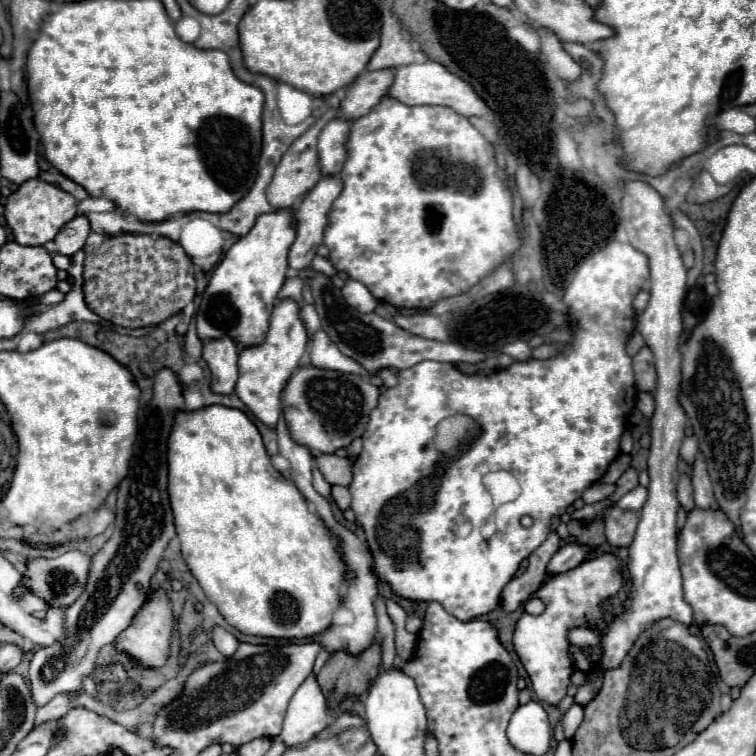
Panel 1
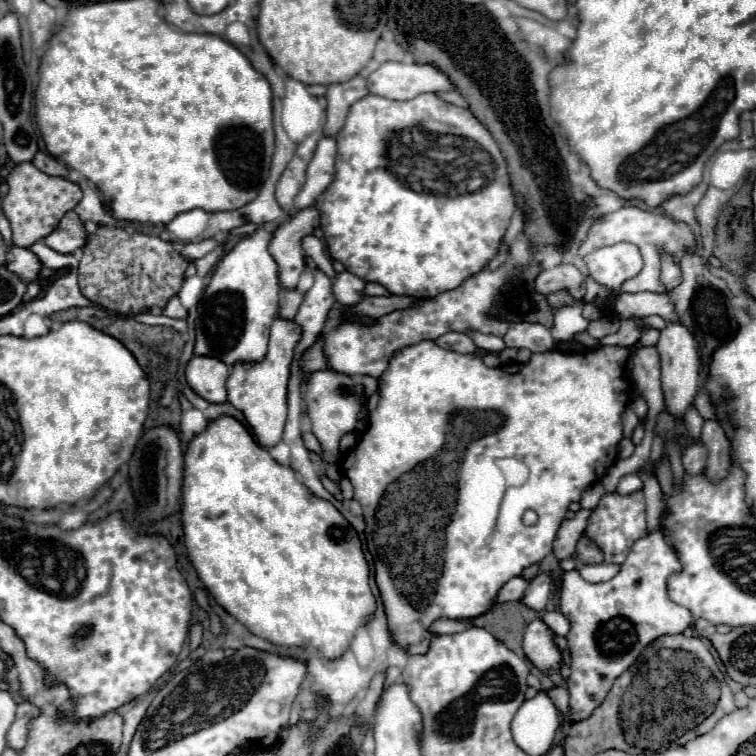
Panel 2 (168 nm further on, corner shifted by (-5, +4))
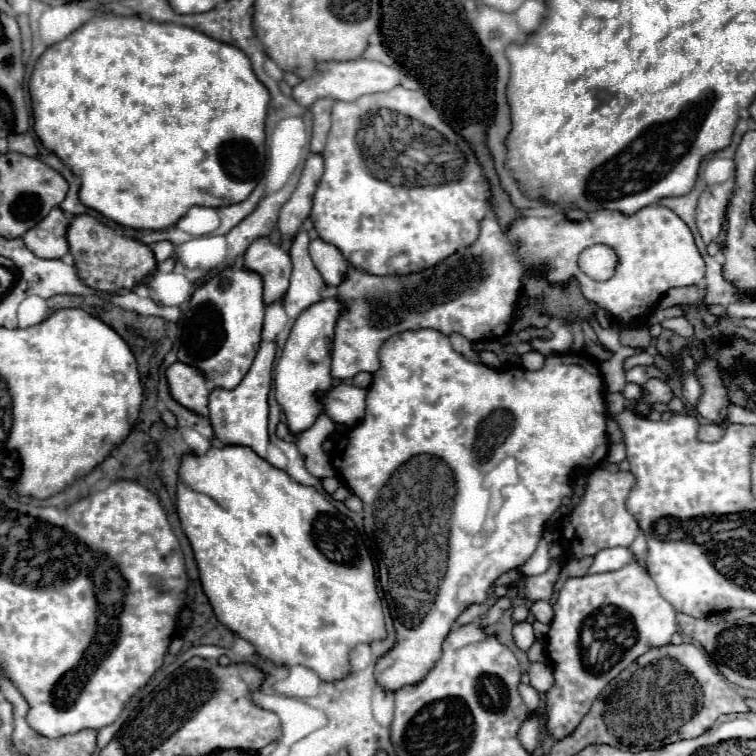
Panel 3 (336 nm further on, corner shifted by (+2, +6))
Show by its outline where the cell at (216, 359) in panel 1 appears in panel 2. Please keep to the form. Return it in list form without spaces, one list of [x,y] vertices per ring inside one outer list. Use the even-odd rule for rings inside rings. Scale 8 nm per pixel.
[[[194,356],[186,366],[186,382],[190,388],[210,404],[222,404],[226,402],[226,378],[228,378],[228,366],[222,360],[206,358],[206,356]]]

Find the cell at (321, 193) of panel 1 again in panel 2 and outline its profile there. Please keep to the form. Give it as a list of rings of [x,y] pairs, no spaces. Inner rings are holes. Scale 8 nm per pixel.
[[[306,208],[300,210],[290,222],[276,228],[276,234],[272,234],[272,240],[268,244],[268,252],[278,264],[278,280],[280,288],[292,290],[298,284],[300,274],[306,268],[304,262],[304,250],[302,250],[302,238],[306,234],[312,234],[314,226],[312,220],[318,216],[318,208]]]

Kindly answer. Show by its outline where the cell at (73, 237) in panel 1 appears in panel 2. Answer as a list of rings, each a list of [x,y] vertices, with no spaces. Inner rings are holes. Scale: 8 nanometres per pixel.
[[[70,210],[64,214],[64,218],[56,226],[56,230],[44,238],[44,242],[46,242],[46,246],[50,246],[52,250],[56,250],[60,254],[72,254],[86,244],[86,236],[88,234],[82,226],[82,220],[78,218],[76,212]]]

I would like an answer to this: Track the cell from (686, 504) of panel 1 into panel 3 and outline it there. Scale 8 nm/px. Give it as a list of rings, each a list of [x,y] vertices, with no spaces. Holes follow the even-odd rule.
[[[703,424],[697,434],[701,442],[717,442],[721,436],[723,436],[723,426],[717,424]]]

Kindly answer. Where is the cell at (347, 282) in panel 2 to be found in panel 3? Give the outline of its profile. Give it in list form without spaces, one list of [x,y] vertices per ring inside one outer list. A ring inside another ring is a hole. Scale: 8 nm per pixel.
[[[317,238],[309,244],[309,252],[311,252],[311,258],[313,258],[319,274],[323,276],[325,284],[337,288],[343,282],[347,268],[349,268],[349,264],[341,256],[341,252],[335,246],[323,242],[321,238]]]

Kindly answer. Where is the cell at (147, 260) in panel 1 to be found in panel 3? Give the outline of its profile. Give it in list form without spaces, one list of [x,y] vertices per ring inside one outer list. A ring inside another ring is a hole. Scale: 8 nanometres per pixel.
[[[89,214],[75,216],[75,220],[69,226],[67,240],[71,240],[69,248],[77,266],[79,280],[93,290],[105,294],[117,294],[119,290],[133,290],[157,270],[157,260],[151,246],[133,238],[119,236],[113,228],[93,220],[93,216]]]

